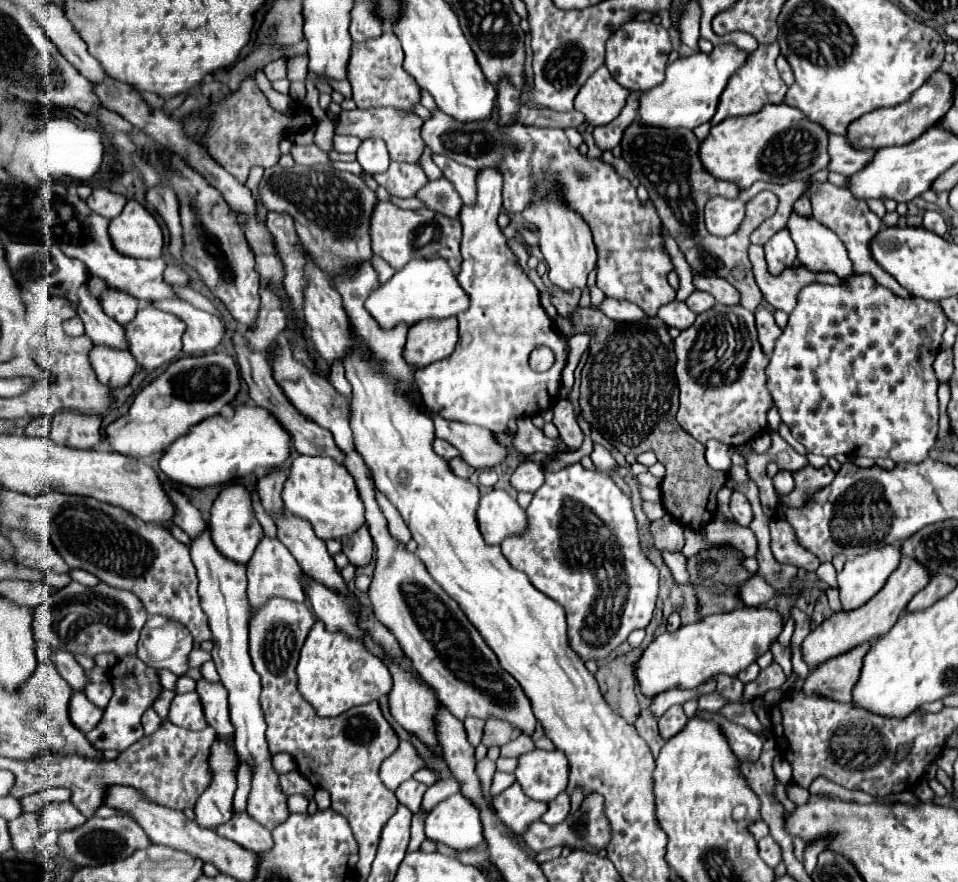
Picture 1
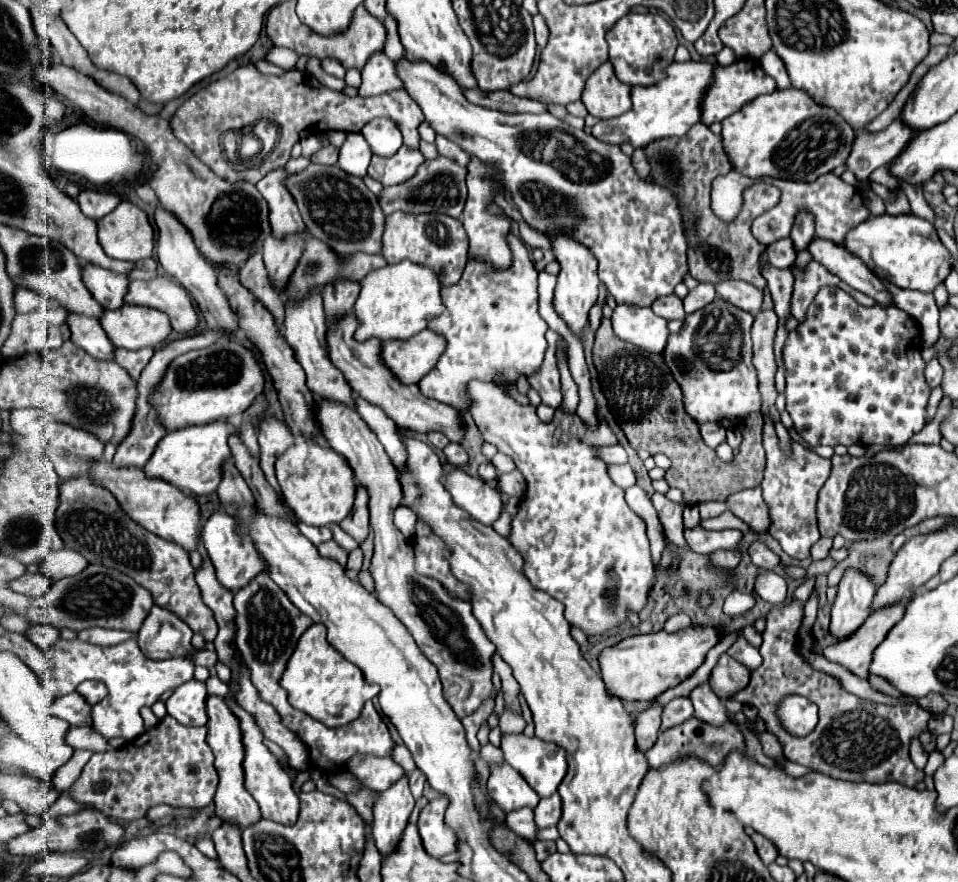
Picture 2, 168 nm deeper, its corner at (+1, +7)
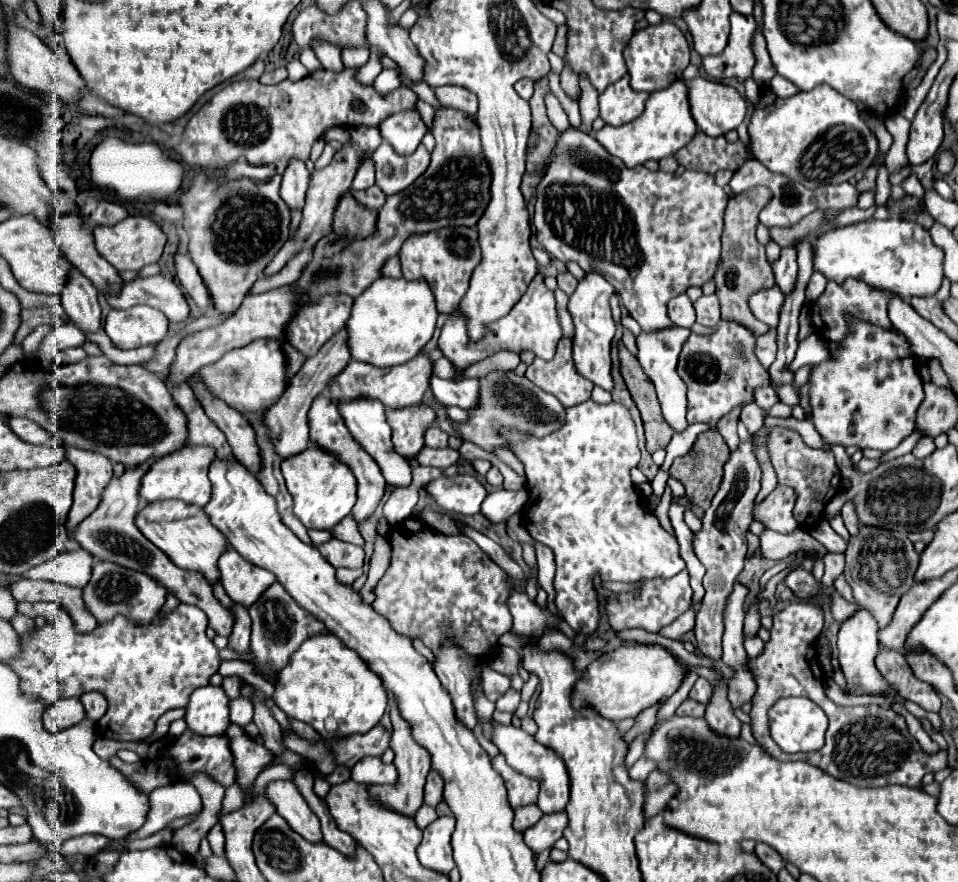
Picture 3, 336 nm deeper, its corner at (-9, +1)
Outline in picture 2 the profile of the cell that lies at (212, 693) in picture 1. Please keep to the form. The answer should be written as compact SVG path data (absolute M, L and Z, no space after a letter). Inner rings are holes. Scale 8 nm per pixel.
M208 696L206 700L206 708L208 708L208 744L214 752L214 768L220 776L220 784L218 784L218 792L214 796L214 806L216 806L216 814L220 816L220 820L224 822L232 822L236 826L240 826L242 830L248 828L250 824L258 822L260 810L258 804L254 802L254 798L248 794L248 790L244 788L244 770L242 770L242 760L244 760L244 744L240 742L240 722L236 722L236 716L232 714L232 710L228 710L226 702L218 696Z

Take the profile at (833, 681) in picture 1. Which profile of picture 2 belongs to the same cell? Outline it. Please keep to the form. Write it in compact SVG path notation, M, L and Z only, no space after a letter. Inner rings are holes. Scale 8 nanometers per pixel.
M896 602L886 608L874 610L870 618L850 638L824 648L822 654L830 662L842 662L842 666L848 668L852 674L866 678L870 674L868 670L874 650L886 638L890 628L902 618L904 610L906 602Z

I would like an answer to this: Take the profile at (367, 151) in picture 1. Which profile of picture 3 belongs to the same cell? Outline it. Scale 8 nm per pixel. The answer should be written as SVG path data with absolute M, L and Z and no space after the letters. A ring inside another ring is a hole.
M400 112L390 118L386 118L378 126L384 142L388 142L396 154L408 156L416 150L422 136L428 132L428 128L422 124L422 118L418 112Z

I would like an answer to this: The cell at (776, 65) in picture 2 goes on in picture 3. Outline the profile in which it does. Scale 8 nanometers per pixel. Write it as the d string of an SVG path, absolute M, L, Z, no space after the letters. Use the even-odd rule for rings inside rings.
M776 74L776 76L772 78L770 88L772 88L772 90L776 92L776 96L780 96L780 98L790 98L790 96L794 96L794 94L800 92L800 88L798 88L796 84L792 84L790 80L782 78L780 74Z

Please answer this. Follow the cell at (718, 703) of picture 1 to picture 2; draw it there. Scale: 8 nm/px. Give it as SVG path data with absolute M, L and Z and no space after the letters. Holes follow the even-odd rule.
M796 598L790 604L774 606L766 614L766 628L762 632L764 662L752 672L750 684L740 690L734 700L756 706L766 732L774 734L782 746L784 756L800 766L838 780L874 784L900 782L908 788L914 788L924 780L924 772L912 764L908 746L914 736L920 736L920 732L928 730L926 722L930 718L930 712L922 710L918 704L884 704L882 720L882 710L876 702L870 704L870 700L862 700L846 692L834 676L810 668L810 664L798 652L798 628L802 624L802 618L804 604ZM788 694L802 694L820 710L820 722L806 738L794 738L786 734L776 718L776 706Z

